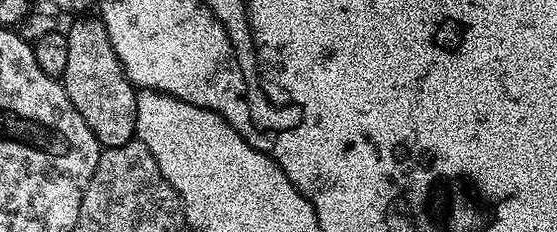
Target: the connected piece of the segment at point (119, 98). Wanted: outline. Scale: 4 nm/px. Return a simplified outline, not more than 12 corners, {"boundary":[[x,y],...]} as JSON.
{"boundary":[[102,19],[65,34],[61,82],[100,148],[135,139],[137,88]]}

